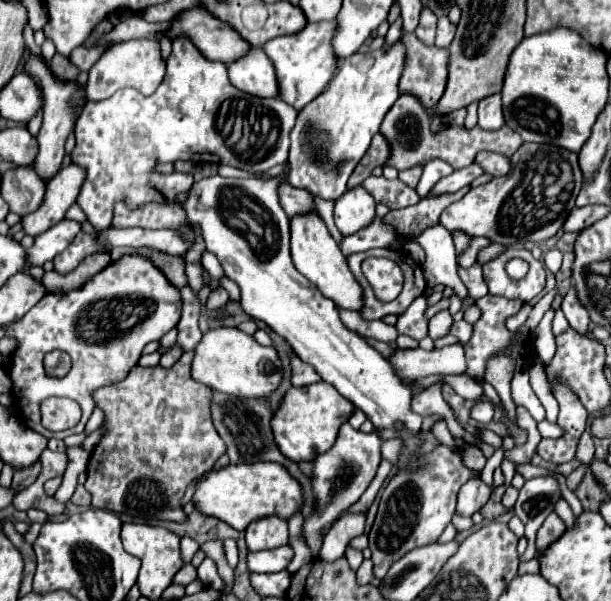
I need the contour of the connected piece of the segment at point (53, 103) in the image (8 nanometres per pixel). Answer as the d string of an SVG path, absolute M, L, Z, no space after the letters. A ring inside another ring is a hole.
M34 55L28 57L26 71L36 75L42 81L42 87L44 87L44 123L42 123L38 135L36 135L38 155L36 155L36 161L34 161L34 169L36 169L38 177L42 177L42 181L50 181L60 171L60 165L62 165L62 159L64 159L64 141L66 141L68 133L74 129L76 117L74 117L74 111L72 111L68 101L70 101L70 95L76 91L76 83L74 81L72 83L60 83L50 73L48 63L44 63L44 59L34 57Z

